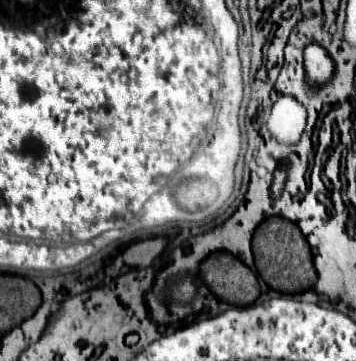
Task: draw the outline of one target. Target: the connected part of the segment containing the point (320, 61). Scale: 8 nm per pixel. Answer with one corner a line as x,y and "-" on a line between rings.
309,44
305,48
305,68
307,68
307,80
313,82
313,86
321,86
333,74
333,60
321,46

